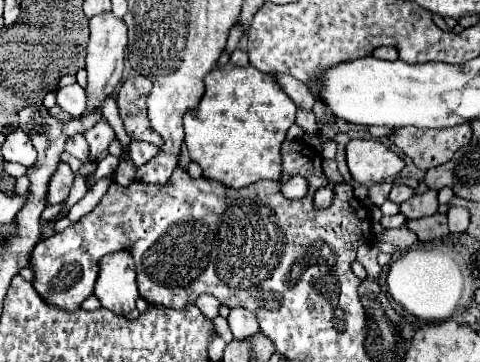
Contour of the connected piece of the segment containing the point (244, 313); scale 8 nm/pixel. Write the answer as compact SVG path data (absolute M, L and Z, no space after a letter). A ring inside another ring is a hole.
M231 309L229 313L229 327L231 333L237 341L245 341L251 339L253 335L259 333L259 321L253 313L249 313L247 309Z

